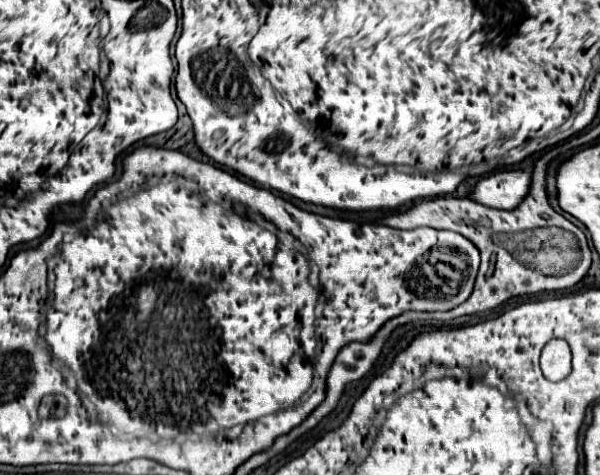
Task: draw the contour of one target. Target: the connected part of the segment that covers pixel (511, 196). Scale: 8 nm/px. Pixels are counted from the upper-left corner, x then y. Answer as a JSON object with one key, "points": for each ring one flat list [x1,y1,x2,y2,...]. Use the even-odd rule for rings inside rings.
{"points":[[501,170,487,178,483,178,471,198,475,202,481,202,491,208,499,210,511,210,519,202,525,200,525,196,531,190,531,172,527,170]]}

